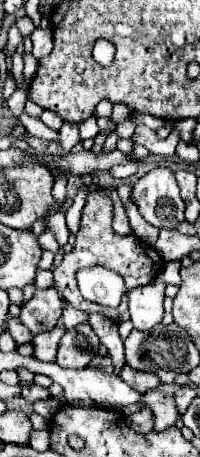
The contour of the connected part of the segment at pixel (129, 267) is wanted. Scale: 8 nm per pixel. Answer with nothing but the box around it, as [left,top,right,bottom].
[52,187,161,323]

